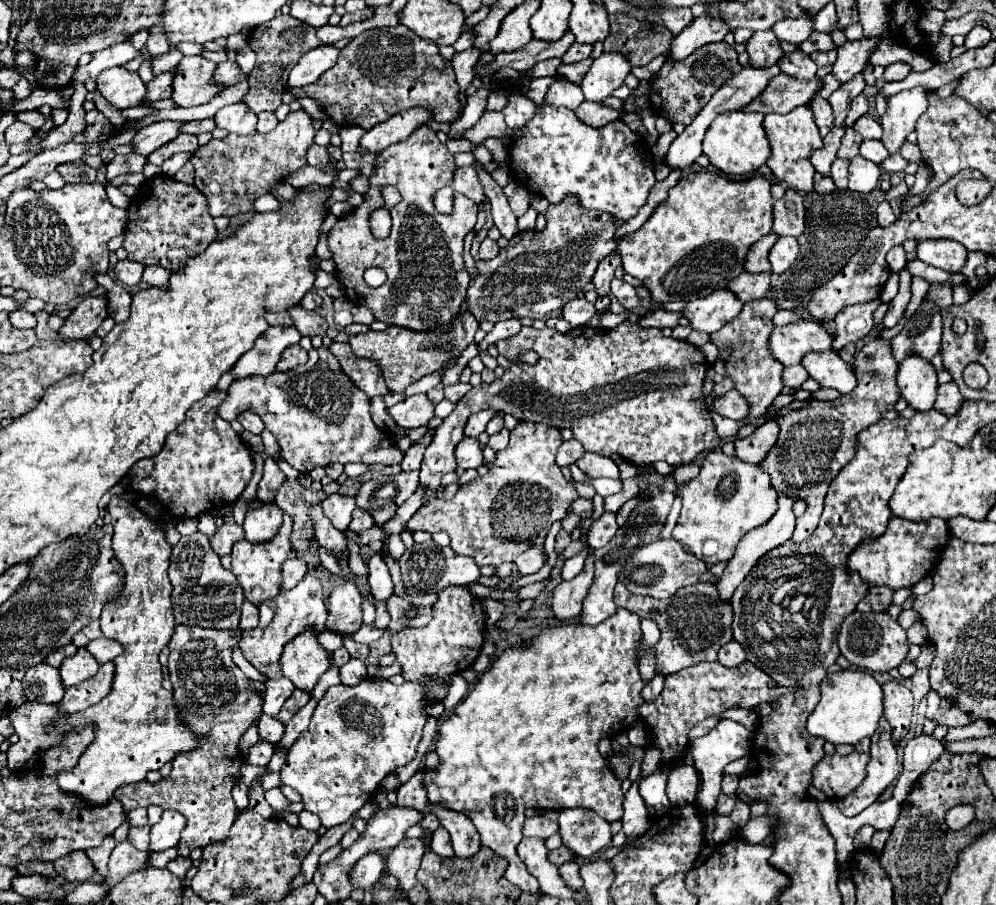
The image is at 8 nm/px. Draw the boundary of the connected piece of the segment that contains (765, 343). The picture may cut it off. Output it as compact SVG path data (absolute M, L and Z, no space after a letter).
M763 297L757 301L749 301L743 305L743 311L727 323L721 331L715 331L711 337L711 343L719 349L719 359L725 363L725 375L735 383L735 389L745 395L745 399L751 405L751 413L745 419L751 421L771 405L771 401L783 391L783 379L781 373L785 365L777 363L773 355L769 355L769 335L773 333L773 315L777 313L777 305L773 299Z

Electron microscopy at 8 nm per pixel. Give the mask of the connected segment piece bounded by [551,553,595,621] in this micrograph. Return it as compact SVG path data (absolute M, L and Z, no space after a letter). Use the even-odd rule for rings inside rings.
M589 553L587 559L585 559L585 567L583 571L569 579L569 581L561 581L555 591L553 591L553 613L555 613L555 619L559 621L571 621L575 619L577 615L581 615L581 605L583 605L583 599L591 587L591 581L593 581L593 555Z

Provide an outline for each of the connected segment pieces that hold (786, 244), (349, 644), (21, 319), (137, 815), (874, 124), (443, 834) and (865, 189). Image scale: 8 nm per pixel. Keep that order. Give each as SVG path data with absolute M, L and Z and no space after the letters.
M779 237L779 241L773 245L771 253L769 253L769 261L771 261L771 271L773 273L783 273L787 271L793 261L799 255L799 243L795 237Z
M341 635L341 637L343 637L343 645L345 645L345 649L349 651L349 655L365 661L365 657L367 657L367 653L369 653L369 647L367 647L367 645L361 645L361 643L355 643L351 635Z
M13 311L9 315L9 319L11 319L13 327L17 327L17 329L31 329L31 327L35 327L35 315L27 313L27 311Z
M133 809L127 813L129 821L133 827L143 827L143 825L149 825L149 819L147 819L147 809Z
M863 115L855 121L853 129L863 137L863 139L881 139L881 125L875 117Z
M439 827L439 829L433 833L431 849L433 849L437 855L453 855L451 837L449 837L449 833L447 833L443 827Z
M861 155L849 159L849 189L857 193L869 193L879 183L881 169L875 163L869 163Z

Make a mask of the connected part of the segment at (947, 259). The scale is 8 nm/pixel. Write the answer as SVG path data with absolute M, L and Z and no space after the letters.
M919 241L917 257L933 267L945 269L949 273L957 273L967 263L967 251L957 241Z

